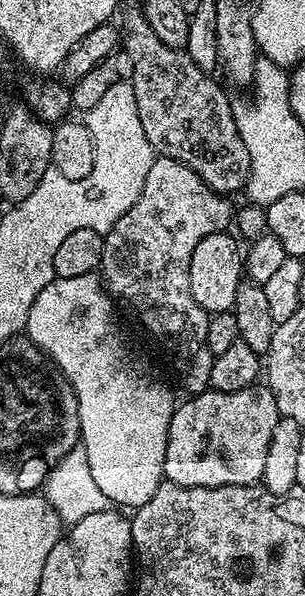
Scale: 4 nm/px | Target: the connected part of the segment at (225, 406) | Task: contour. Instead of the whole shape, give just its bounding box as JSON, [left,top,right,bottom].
[164,385,282,487]

